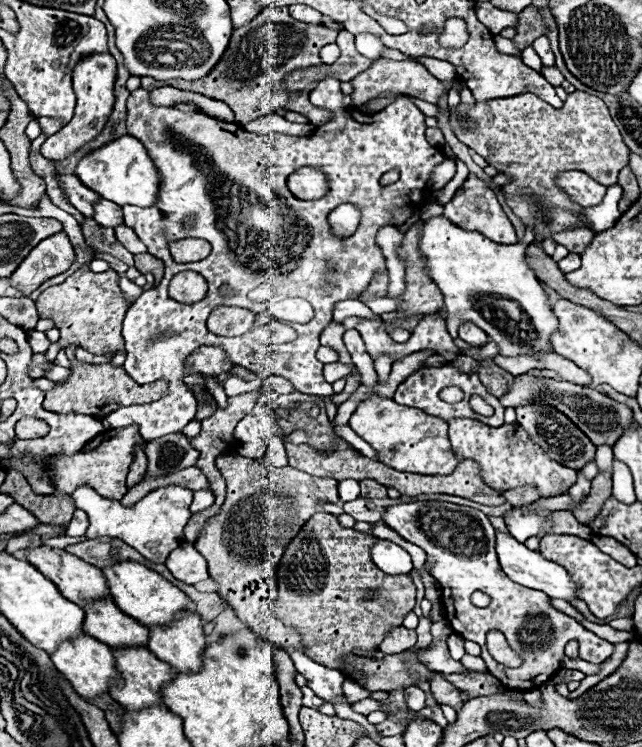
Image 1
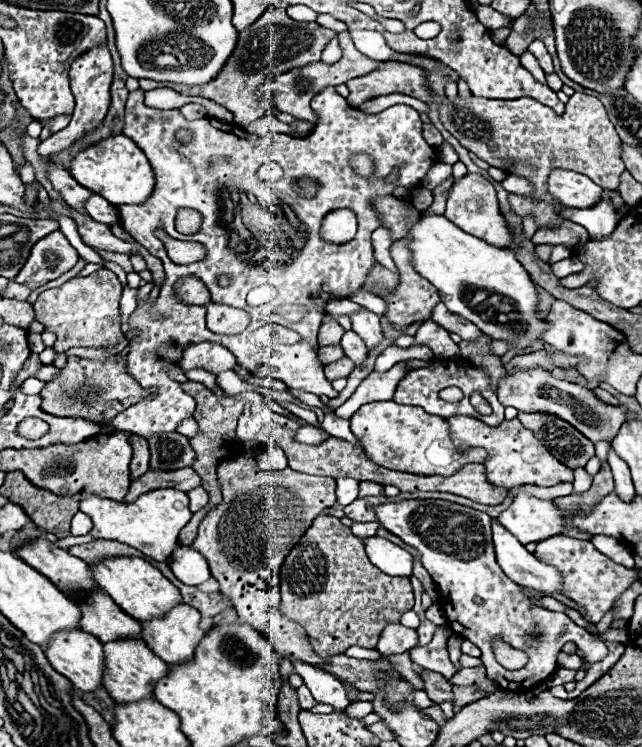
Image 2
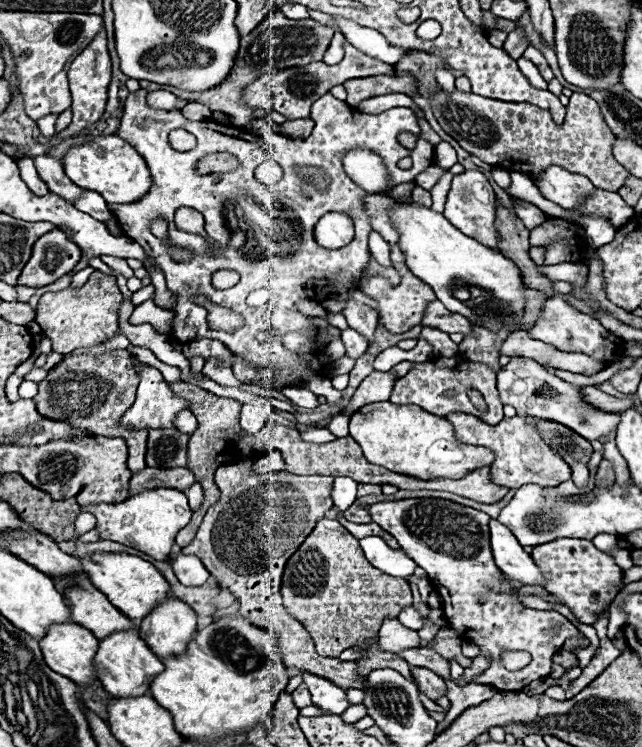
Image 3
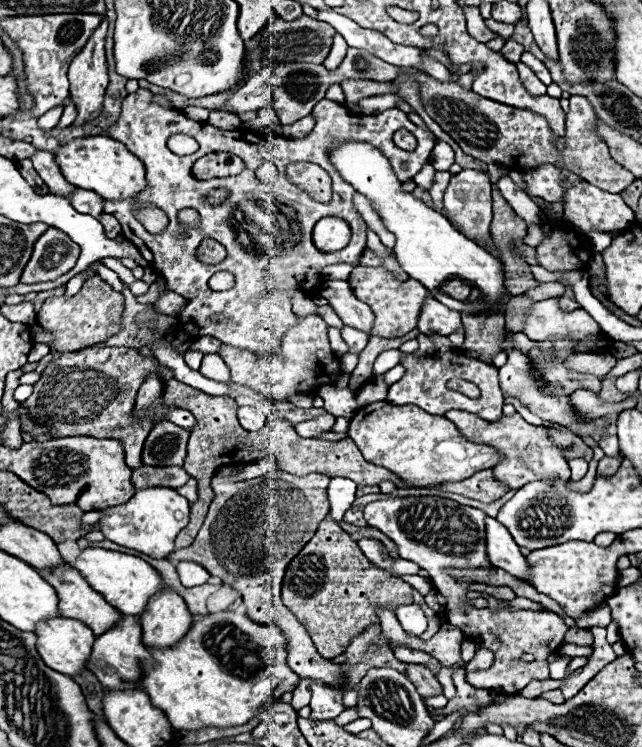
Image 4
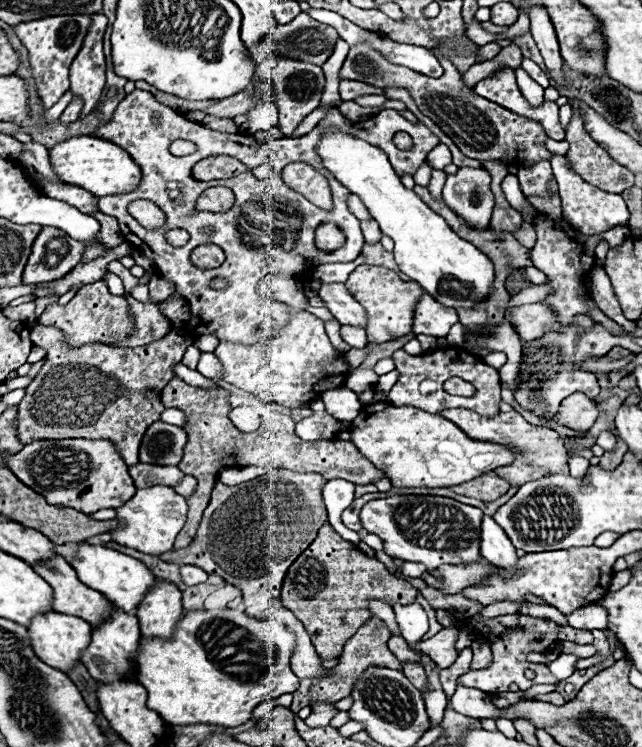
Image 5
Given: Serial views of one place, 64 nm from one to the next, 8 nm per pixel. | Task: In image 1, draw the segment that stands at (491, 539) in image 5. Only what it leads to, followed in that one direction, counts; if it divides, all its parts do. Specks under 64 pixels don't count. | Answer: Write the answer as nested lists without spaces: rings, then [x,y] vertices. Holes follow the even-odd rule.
[[[496,532],[496,550],[498,550],[498,558],[500,558],[500,564],[502,564],[502,570],[508,574],[510,580],[526,586],[526,588],[532,588],[532,590],[540,590],[540,592],[546,592],[550,598],[560,598],[560,600],[576,600],[576,592],[578,592],[578,584],[572,580],[572,576],[568,576],[566,568],[552,562],[552,560],[546,560],[544,556],[540,556],[540,552],[534,552],[534,550],[528,550],[522,542],[514,540],[510,534],[502,534],[502,532]]]

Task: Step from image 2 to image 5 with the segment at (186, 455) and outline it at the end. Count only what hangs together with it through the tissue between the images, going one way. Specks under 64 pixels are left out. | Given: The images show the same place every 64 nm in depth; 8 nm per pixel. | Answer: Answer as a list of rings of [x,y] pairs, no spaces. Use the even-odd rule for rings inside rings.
[[[154,422],[148,426],[140,446],[144,464],[180,464],[186,444],[186,432],[180,426]]]

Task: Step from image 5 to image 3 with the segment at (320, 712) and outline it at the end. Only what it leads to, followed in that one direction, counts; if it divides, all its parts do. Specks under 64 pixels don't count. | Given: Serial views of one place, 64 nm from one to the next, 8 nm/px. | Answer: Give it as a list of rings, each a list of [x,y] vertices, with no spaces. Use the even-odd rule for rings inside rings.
[[[300,672],[300,674],[312,694],[314,706],[326,710],[326,714],[342,714],[348,708],[346,692],[340,686],[332,684],[322,676],[312,676],[310,672]]]

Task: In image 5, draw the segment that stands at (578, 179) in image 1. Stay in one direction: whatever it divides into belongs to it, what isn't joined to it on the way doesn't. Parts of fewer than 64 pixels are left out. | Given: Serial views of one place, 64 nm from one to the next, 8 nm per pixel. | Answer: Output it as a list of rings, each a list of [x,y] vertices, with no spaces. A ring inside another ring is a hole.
[[[536,162],[532,166],[522,164],[518,170],[518,180],[520,180],[520,188],[526,196],[550,196],[550,180],[554,178],[550,162]]]

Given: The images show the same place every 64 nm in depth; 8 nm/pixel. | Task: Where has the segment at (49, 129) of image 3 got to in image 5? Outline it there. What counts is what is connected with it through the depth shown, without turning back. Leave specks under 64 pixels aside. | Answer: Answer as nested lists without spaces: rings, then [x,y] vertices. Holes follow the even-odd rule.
[[[68,90],[68,92],[66,92],[66,94],[52,106],[52,108],[48,108],[48,110],[44,112],[44,120],[46,120],[46,122],[56,122],[56,120],[60,118],[60,114],[64,112],[64,108],[70,104],[72,98],[74,98],[74,96],[72,96],[72,92]]]

